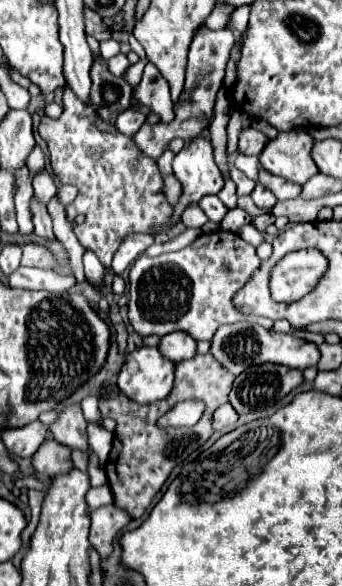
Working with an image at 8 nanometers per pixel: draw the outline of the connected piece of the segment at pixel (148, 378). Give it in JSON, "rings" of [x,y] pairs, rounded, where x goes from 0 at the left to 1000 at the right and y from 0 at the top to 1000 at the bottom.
{"rings":[[[412,590],[371,604],[342,659],[406,689],[477,683],[506,662],[506,618],[482,614],[459,594]]]}

